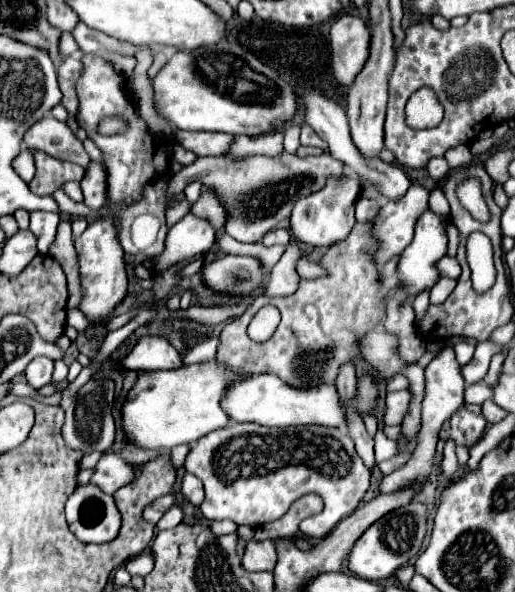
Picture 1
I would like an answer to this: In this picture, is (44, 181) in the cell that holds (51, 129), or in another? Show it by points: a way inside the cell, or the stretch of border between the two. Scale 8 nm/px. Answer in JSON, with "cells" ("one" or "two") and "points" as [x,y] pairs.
{"cells":"two","points":[[30,149],[42,150],[44,153],[53,156],[53,158],[78,164],[85,169]]}

